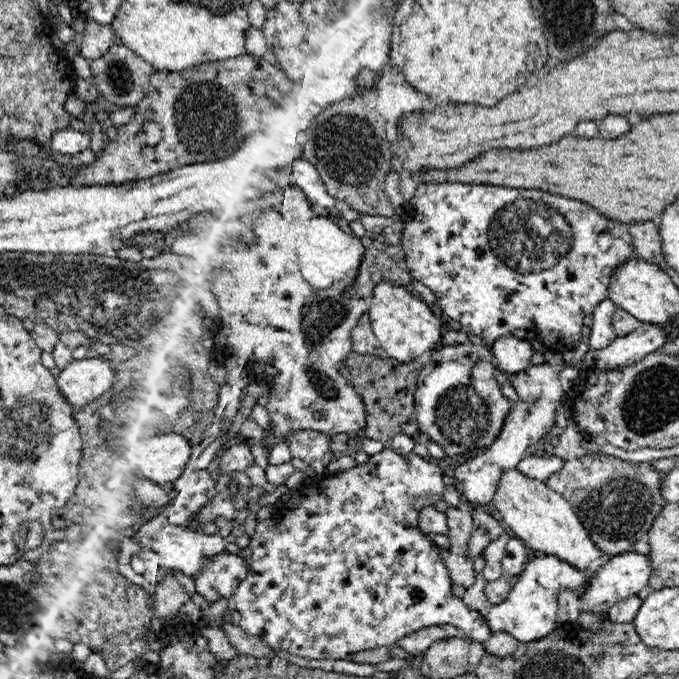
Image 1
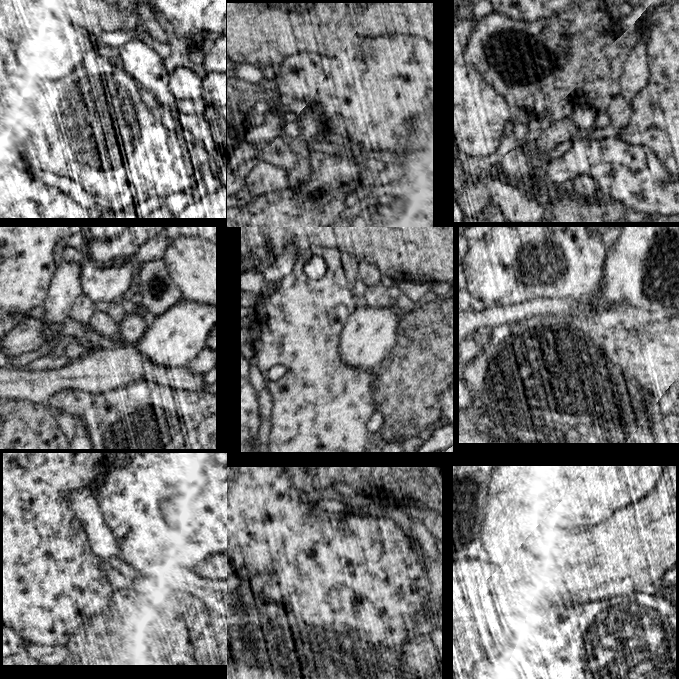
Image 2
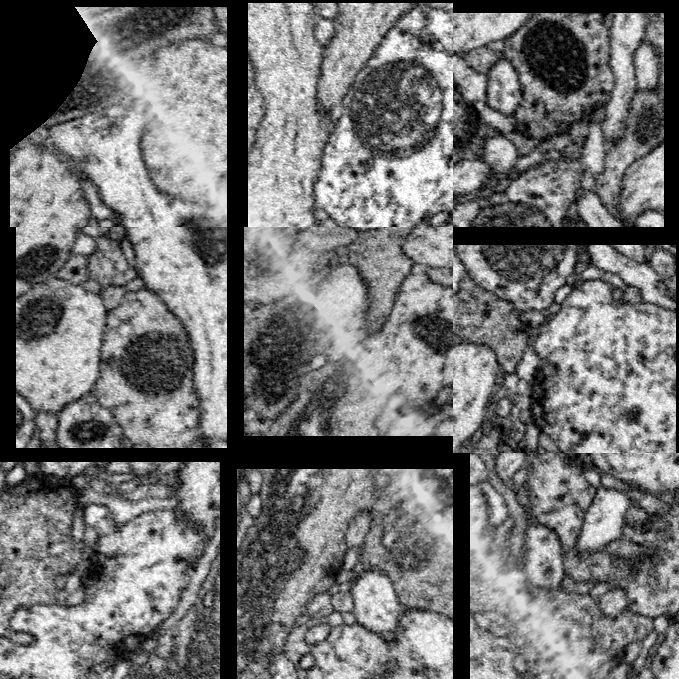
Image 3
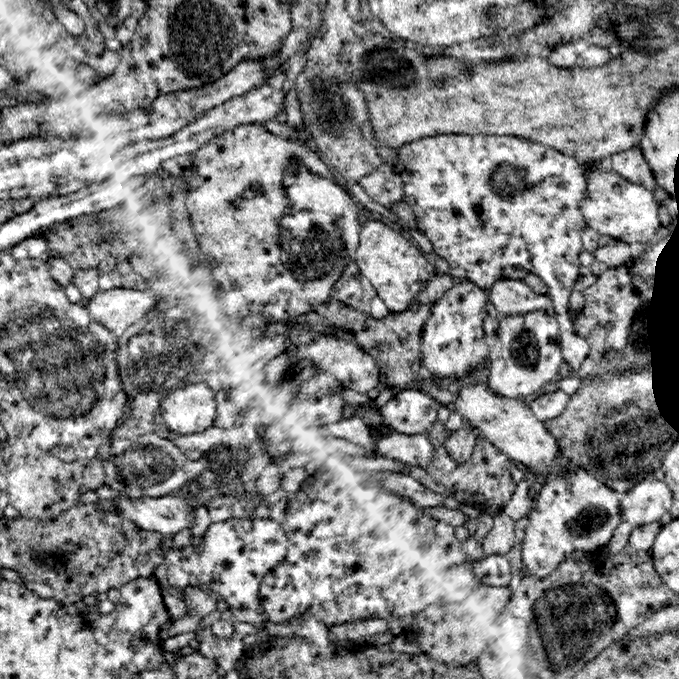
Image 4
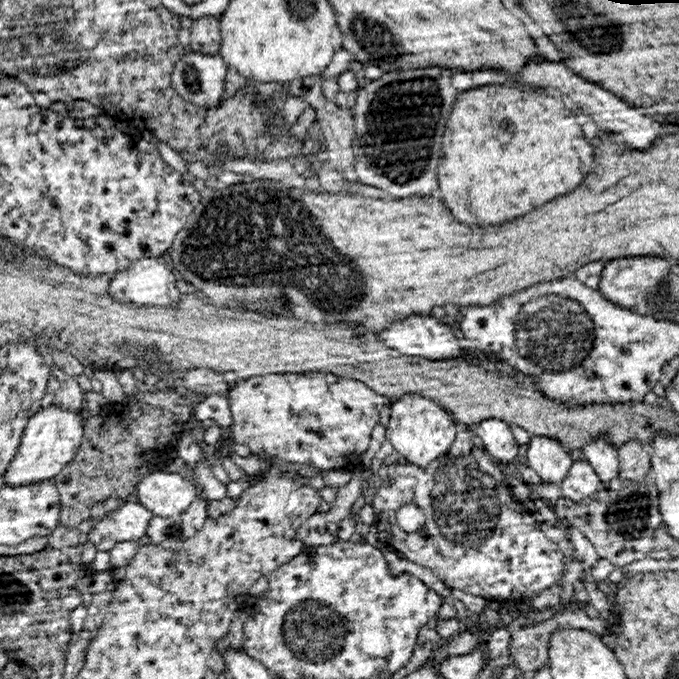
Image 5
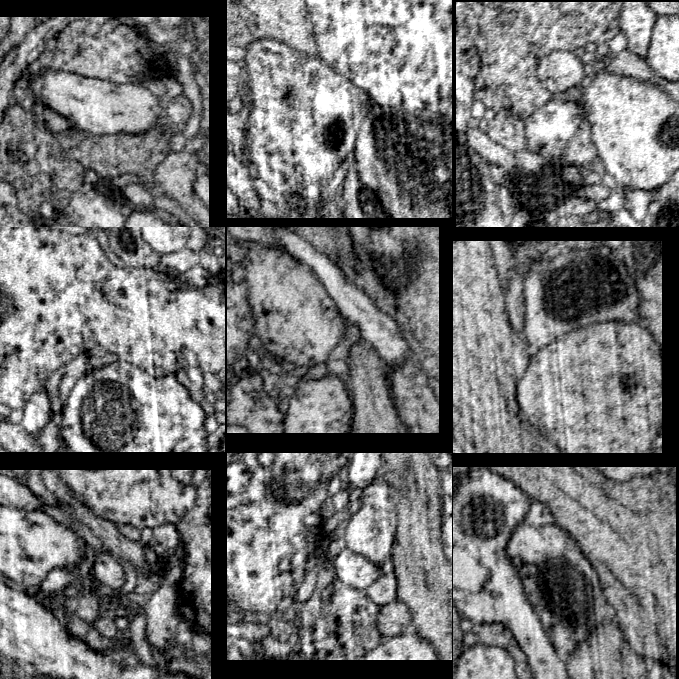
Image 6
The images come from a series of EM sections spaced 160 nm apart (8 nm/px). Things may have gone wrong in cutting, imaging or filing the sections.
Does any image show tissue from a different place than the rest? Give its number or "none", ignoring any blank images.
none

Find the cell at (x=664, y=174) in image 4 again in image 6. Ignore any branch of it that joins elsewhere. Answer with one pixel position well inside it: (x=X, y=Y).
(x=485, y=674)

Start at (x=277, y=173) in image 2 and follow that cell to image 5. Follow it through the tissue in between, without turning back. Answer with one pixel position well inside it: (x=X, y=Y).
(x=169, y=533)

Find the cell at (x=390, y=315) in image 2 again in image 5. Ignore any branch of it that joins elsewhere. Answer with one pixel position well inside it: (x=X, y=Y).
(x=53, y=436)

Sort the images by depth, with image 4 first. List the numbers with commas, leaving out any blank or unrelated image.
4, 1, 3, 2, 5, 6

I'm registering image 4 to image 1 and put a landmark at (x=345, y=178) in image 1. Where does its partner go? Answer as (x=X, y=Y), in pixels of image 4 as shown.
(x=328, y=132)

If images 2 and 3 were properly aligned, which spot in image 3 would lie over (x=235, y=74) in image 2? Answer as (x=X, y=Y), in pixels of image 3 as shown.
(x=385, y=493)

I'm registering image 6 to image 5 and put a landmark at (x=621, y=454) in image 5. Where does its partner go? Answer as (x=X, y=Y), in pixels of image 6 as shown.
(x=404, y=596)

